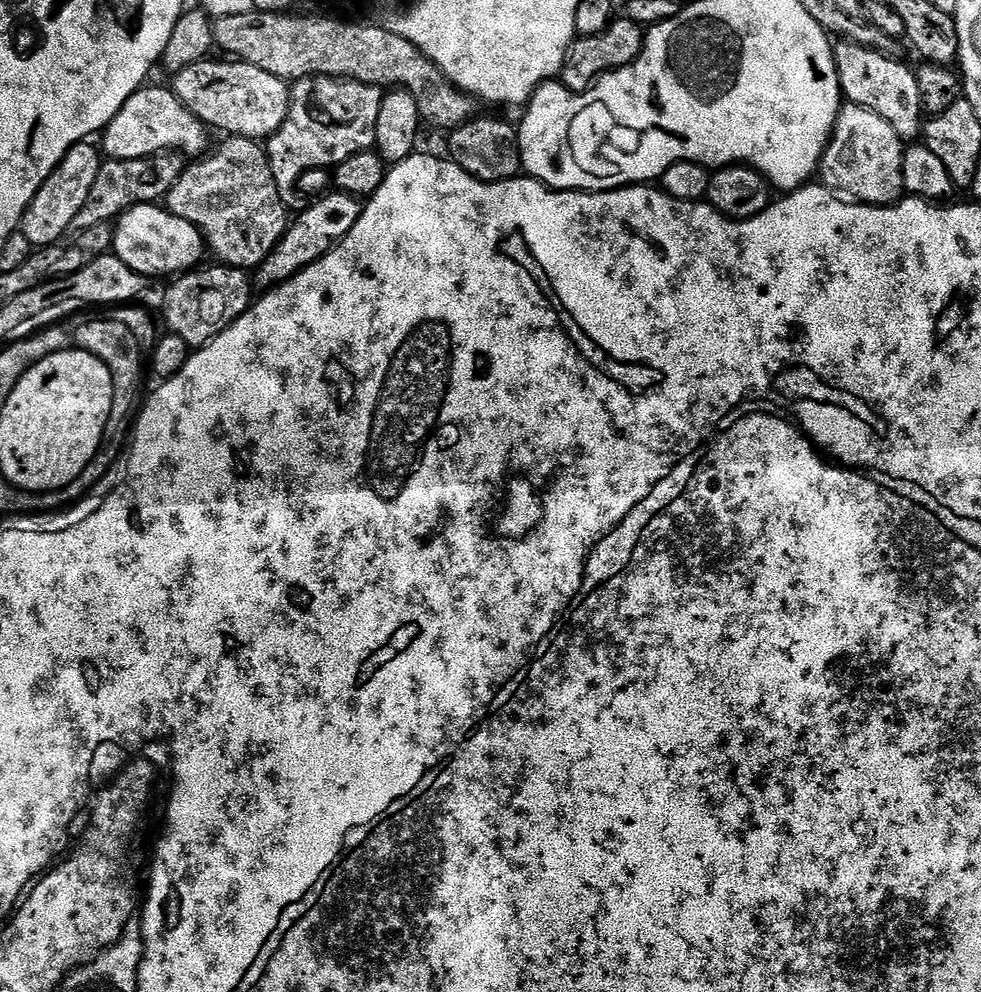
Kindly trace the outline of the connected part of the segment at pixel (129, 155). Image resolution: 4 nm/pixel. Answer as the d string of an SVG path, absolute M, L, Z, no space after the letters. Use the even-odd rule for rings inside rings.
M145 86L131 96L104 129L102 152L105 157L114 160L137 160L175 152L188 158L200 158L209 151L208 135L210 132L206 125L182 106L171 87Z

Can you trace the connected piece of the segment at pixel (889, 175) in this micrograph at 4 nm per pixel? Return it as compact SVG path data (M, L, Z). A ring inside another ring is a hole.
M845 103L840 109L840 117L836 119L836 128L832 131L832 139L829 140L824 157L820 160L818 169L819 179L825 188L844 198L851 198L861 204L874 204L877 206L891 206L905 199L904 183L902 182L902 158L905 145L899 134L878 114L874 114L868 108L857 104Z

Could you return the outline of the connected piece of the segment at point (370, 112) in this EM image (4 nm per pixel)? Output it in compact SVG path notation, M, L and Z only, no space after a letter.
M311 76L291 85L292 101L286 122L266 141L266 151L274 182L283 194L295 187L306 170L331 169L359 152L375 145L374 126L384 92L353 80L331 80L329 76Z

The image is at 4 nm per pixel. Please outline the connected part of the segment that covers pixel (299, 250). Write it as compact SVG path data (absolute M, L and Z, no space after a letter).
M339 190L325 194L315 202L309 203L307 210L299 213L289 223L286 234L278 242L278 246L274 246L270 255L260 263L259 268L255 269L255 287L264 288L260 290L275 290L287 280L295 278L302 269L308 268L328 255L336 245L343 242L346 234L350 234L350 230L354 230L361 211L362 204L357 197Z

